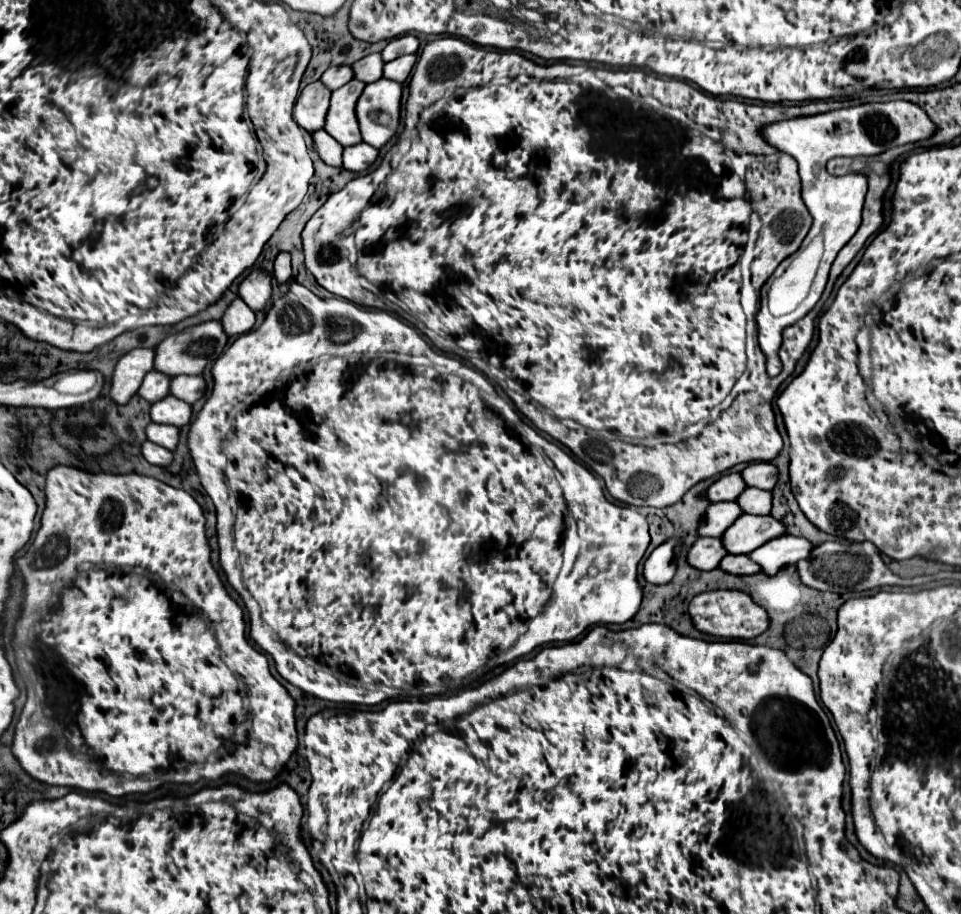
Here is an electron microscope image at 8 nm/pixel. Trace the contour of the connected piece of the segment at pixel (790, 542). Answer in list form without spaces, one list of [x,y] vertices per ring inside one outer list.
[[[780,535],[776,539],[770,539],[762,547],[750,553],[752,561],[762,565],[764,573],[778,573],[784,565],[796,565],[802,559],[808,559],[812,555],[814,545],[808,539],[794,537],[794,535]]]

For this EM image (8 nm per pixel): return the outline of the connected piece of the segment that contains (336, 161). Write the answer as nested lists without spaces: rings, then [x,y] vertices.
[[[318,129],[312,133],[312,139],[314,139],[316,151],[324,163],[334,165],[334,167],[342,165],[342,145],[332,135],[328,135],[324,129]]]

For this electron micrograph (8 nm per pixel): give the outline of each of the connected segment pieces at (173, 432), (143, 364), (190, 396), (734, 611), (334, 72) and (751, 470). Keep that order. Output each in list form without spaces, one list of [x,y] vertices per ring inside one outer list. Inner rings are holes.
[[[150,423],[146,427],[146,435],[148,441],[154,441],[156,445],[162,445],[170,451],[176,449],[178,441],[180,441],[180,429],[174,425],[162,425],[162,423]]]
[[[138,347],[118,361],[110,389],[110,395],[116,403],[126,403],[140,389],[144,375],[154,369],[154,353],[156,349]]]
[[[178,375],[170,383],[170,393],[182,401],[196,403],[206,393],[206,381],[202,375]]]
[[[716,589],[716,591],[704,591],[696,595],[690,601],[690,615],[700,631],[716,637],[728,637],[728,639],[754,639],[770,627],[768,611],[758,603],[754,603],[748,593],[738,589],[732,591]]]
[[[336,65],[336,67],[330,67],[324,71],[324,75],[320,77],[320,81],[330,89],[338,89],[342,85],[346,85],[350,79],[354,77],[354,71],[350,65]]]
[[[764,461],[752,463],[742,471],[742,477],[744,477],[748,487],[772,491],[778,483],[778,467],[772,463],[764,463]]]

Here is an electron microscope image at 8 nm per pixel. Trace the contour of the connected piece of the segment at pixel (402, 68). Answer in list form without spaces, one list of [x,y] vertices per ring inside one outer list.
[[[402,55],[402,57],[384,65],[384,77],[398,81],[398,83],[404,83],[406,77],[410,75],[414,63],[416,63],[416,55]]]

